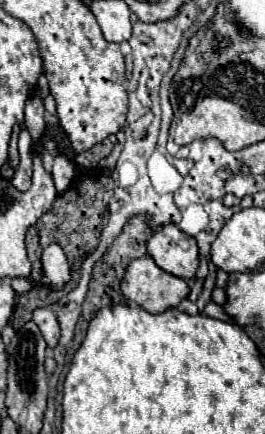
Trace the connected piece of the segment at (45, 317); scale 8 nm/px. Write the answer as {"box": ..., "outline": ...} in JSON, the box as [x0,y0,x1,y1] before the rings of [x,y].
{"box":[33,308,59,348],"outline":[[[37,308],[33,312],[33,322],[39,326],[41,336],[45,338],[47,346],[49,348],[55,348],[57,346],[57,340],[59,340],[59,324],[57,324],[55,312],[49,310],[49,308]]]}

